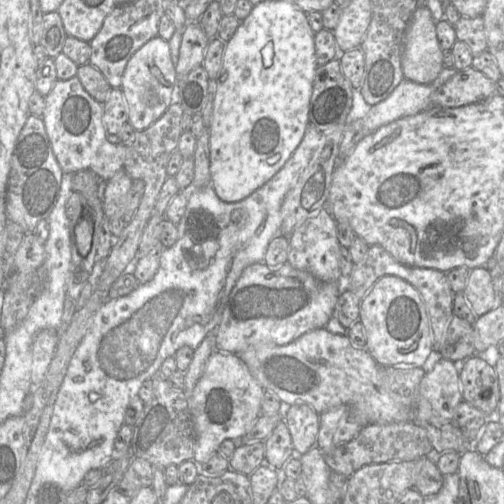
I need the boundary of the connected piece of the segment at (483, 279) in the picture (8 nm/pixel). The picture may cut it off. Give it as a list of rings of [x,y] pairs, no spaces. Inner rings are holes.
[[[486,266],[471,270],[462,293],[477,317],[493,310],[498,305],[495,277]]]

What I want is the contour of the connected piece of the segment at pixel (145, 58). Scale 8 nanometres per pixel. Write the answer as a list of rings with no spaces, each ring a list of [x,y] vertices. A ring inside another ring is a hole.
[[[156,36],[129,59],[122,75],[121,90],[128,106],[128,122],[142,131],[156,122],[175,100],[177,74],[168,41]]]

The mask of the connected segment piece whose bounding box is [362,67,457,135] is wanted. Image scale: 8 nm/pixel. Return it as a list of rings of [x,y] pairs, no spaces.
[[[444,67],[439,76],[428,85],[404,78],[385,100],[372,106],[362,119],[365,134],[371,134],[393,121],[427,110],[431,106],[431,95],[456,72],[454,67]]]

